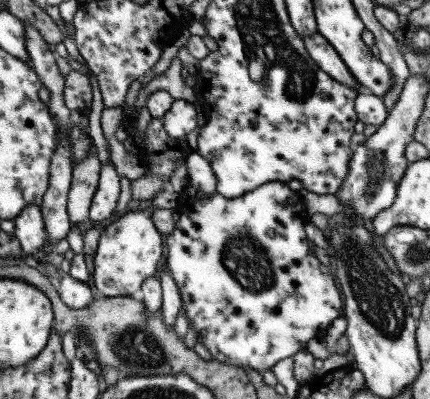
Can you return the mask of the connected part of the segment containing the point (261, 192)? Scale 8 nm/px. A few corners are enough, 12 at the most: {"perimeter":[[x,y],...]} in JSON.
{"perimeter":[[195,151],[165,261],[212,358],[262,374],[341,315],[297,191]]}

